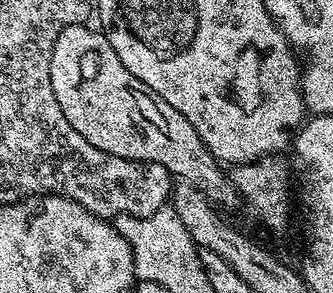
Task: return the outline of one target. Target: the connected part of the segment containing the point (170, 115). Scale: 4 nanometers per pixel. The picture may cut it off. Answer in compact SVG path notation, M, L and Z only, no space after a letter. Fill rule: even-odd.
M85 23L65 27L51 49L51 89L55 89L55 101L59 101L63 117L71 121L71 129L103 153L163 165L170 175L198 187L218 208L239 203L236 182L225 176L226 168L203 145L195 125L179 109L162 103L137 75L132 75L119 61L119 53L111 49L108 34L97 31Z

